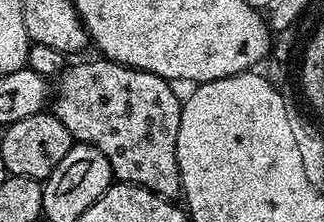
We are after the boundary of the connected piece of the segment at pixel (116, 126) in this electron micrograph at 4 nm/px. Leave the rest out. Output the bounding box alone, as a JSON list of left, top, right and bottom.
[52,57,183,201]

